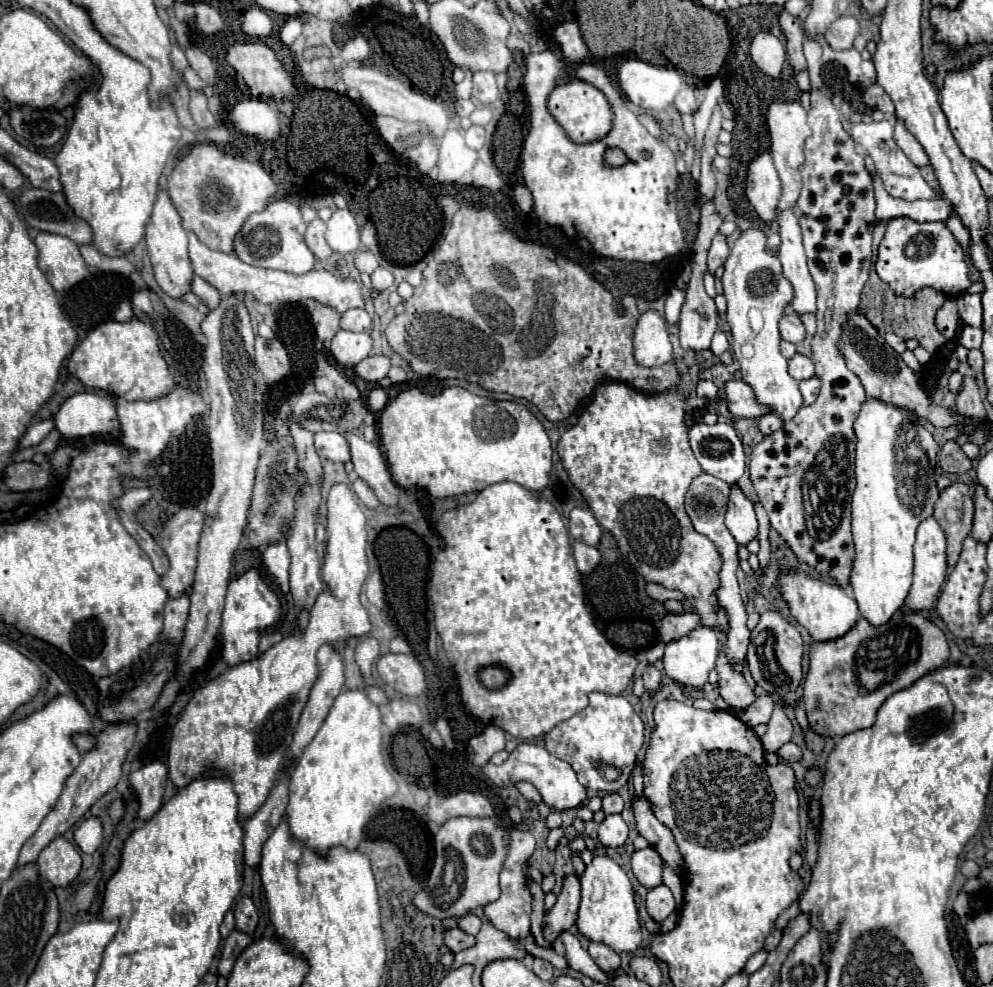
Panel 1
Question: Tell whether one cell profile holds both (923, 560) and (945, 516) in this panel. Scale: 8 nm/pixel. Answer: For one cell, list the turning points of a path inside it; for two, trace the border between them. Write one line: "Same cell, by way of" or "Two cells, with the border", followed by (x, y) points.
Two cells, with the border (933, 517), (944, 531), (946, 537), (947, 565), (950, 570)

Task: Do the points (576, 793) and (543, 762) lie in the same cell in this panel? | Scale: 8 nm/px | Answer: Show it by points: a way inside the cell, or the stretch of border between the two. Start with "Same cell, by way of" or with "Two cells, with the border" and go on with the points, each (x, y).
Same cell, by way of (558, 778)

